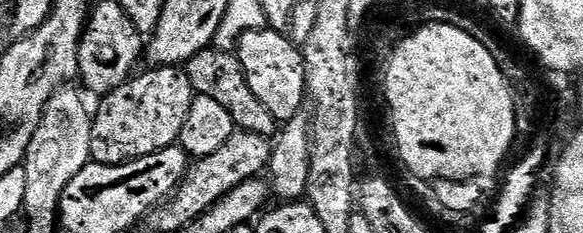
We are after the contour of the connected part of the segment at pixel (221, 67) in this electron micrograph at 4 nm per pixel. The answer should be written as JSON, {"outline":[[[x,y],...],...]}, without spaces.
{"outline":[[[217,48],[202,49],[185,63],[185,72],[189,75],[189,83],[201,97],[212,97],[233,115],[236,130],[253,131],[253,135],[265,135],[274,138],[277,133],[277,122],[273,111],[253,95],[253,87],[249,87],[245,71],[241,67],[235,53],[226,53]]]}

